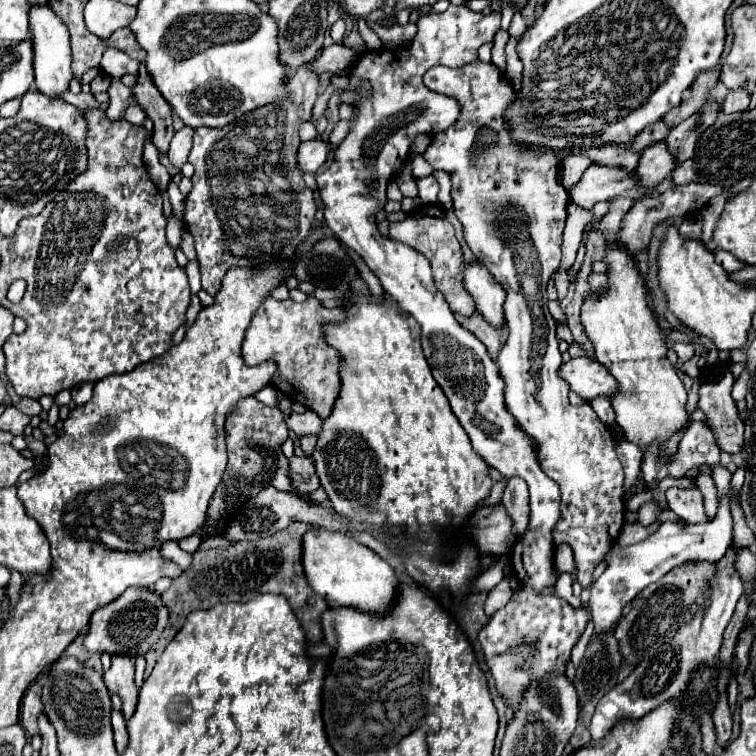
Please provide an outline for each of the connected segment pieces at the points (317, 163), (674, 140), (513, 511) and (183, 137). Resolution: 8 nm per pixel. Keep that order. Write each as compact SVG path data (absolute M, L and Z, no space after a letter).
M323 139L301 143L299 153L297 153L299 169L303 169L305 173L317 173L325 165L327 155L329 155L329 145Z
M697 115L689 117L687 121L673 127L669 131L669 135L665 137L665 145L675 155L677 165L683 163L685 159L689 159L695 151L695 143L699 139L699 133L695 131L695 123L697 123Z
M519 477L509 479L503 493L503 505L507 509L507 515L511 515L515 537L523 537L529 521L529 489L523 479Z
M185 125L183 129L179 129L173 135L173 141L171 141L171 147L169 147L169 161L175 167L181 167L183 163L187 163L191 145L193 145L193 129Z

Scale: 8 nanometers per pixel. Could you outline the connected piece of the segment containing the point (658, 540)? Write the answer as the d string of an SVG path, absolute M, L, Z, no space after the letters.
M737 469L731 477L731 489L721 497L719 511L713 521L709 523L687 523L687 527L681 527L677 523L665 521L661 527L647 537L645 541L631 545L631 547L621 547L613 545L609 553L605 555L605 561L609 567L605 573L593 583L591 587L591 611L593 611L593 621L595 621L595 633L603 635L609 631L615 621L621 617L623 607L633 601L641 589L647 585L659 581L667 571L683 565L689 559L695 561L719 561L727 549L733 547L733 517L731 517L731 497L737 497L741 485L745 481L745 469Z

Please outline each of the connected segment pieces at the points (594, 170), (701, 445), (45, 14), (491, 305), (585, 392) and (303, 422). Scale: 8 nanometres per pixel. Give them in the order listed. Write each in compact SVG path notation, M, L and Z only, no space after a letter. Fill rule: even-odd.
M593 165L585 171L583 179L569 191L569 203L589 211L597 201L609 201L611 197L617 197L625 189L633 187L633 173L625 173L617 167Z
M691 421L687 433L681 439L681 451L679 451L677 459L673 459L673 463L667 463L669 475L681 477L687 469L705 465L701 461L703 461L705 451L709 451L711 447L717 447L717 443L715 443L715 435L709 429L709 425Z
M47 3L31 5L29 25L31 25L31 43L33 43L35 87L49 97L61 97L69 89L69 79L73 77L73 73L71 73L71 45L69 45L67 27L63 27L63 21L53 13L51 5L47 5Z
M481 263L465 265L463 269L463 285L471 293L477 303L477 311L491 323L491 325L505 325L503 317L503 301L505 291L491 273Z
M589 357L571 358L563 362L559 369L561 377L569 383L571 391L575 391L585 403L599 395L613 397L617 381L608 370L596 359Z
M281 395L281 397L277 399L277 407L279 407L279 411L283 411L287 427L289 427L293 433L297 433L297 435L307 435L307 433L317 435L317 433L321 431L321 417L315 415L313 411L307 411L307 413L303 413L303 415L299 415L299 413L295 413L295 411L291 409L291 405L293 405L293 403L291 403L289 397L285 397L285 395Z

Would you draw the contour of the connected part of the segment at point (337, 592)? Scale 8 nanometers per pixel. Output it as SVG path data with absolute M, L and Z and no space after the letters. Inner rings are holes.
M315 529L303 535L303 569L309 585L329 605L349 605L369 613L385 613L397 595L399 579L391 565L369 547L353 541L349 535Z

